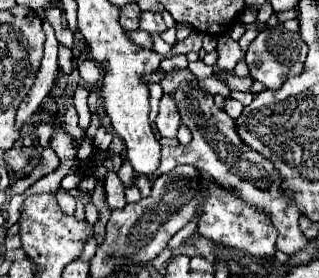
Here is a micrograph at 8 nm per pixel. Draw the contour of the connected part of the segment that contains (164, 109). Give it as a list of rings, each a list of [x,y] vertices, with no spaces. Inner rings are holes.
[[[163,94],[161,102],[159,102],[159,116],[157,116],[155,124],[157,124],[157,130],[159,130],[161,136],[167,136],[167,138],[175,138],[177,136],[177,128],[181,124],[181,116],[179,116],[177,104],[173,102],[171,94]]]

